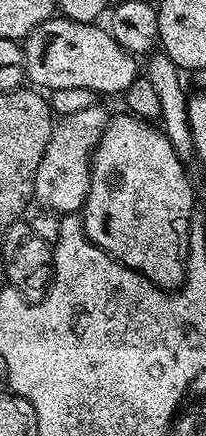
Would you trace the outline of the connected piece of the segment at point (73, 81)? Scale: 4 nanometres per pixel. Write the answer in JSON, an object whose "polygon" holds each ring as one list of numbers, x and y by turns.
{"polygon":[[63,16,47,18,23,39,22,49,27,81,48,92,58,88,90,88,100,96,120,96,131,88,138,76,137,59,116,42,111,32,96,22,79,22]]}

